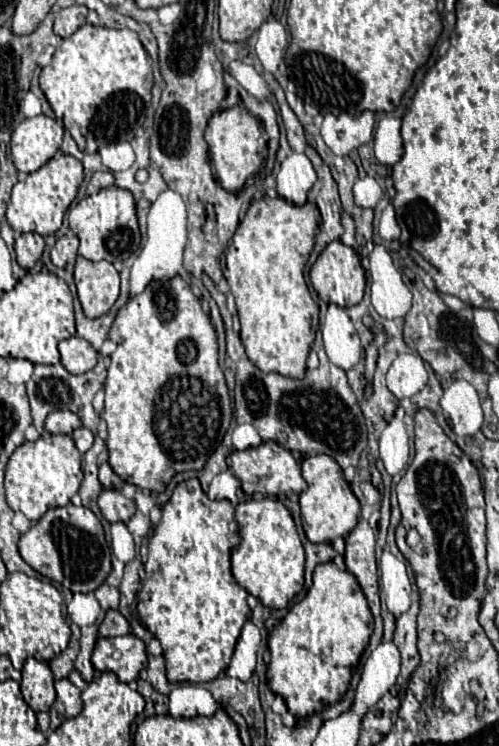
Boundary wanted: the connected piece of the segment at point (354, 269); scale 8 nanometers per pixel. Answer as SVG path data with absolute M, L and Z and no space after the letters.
M338 240L338 242L330 242L330 246L326 246L326 250L318 256L316 264L310 270L310 282L316 294L324 302L348 308L348 306L356 306L362 300L366 288L366 272L360 264L360 256Z

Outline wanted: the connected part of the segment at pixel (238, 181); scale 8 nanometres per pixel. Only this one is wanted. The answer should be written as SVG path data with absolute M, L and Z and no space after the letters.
M234 106L228 110L216 112L206 128L206 142L210 146L212 166L218 174L218 184L228 192L238 192L244 188L246 180L260 172L264 164L266 142L262 138L258 120L248 114L244 106Z

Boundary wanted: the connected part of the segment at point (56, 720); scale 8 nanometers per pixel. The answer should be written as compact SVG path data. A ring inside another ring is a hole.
M68 678L56 682L56 702L50 708L50 728L56 730L68 718L74 718L82 712L80 688L76 688Z

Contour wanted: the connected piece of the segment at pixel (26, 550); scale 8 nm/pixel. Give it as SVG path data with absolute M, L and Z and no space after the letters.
M74 504L62 508L50 508L32 528L22 534L18 542L20 556L42 576L62 584L64 588L76 592L94 592L110 574L110 548L104 538L100 520L90 508L76 508Z

